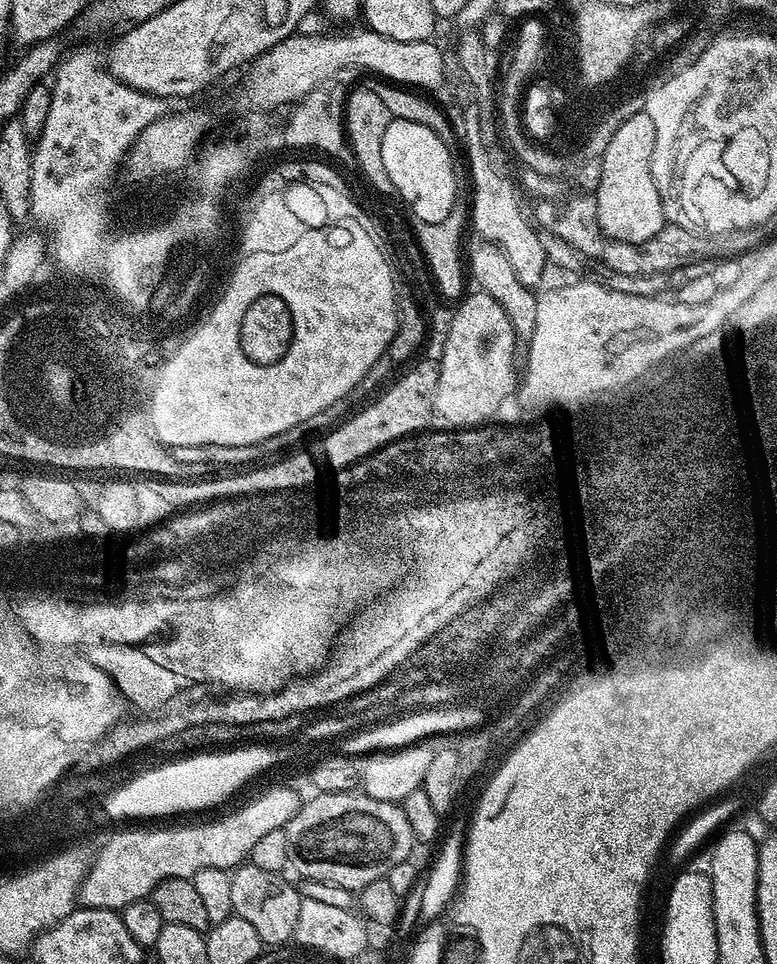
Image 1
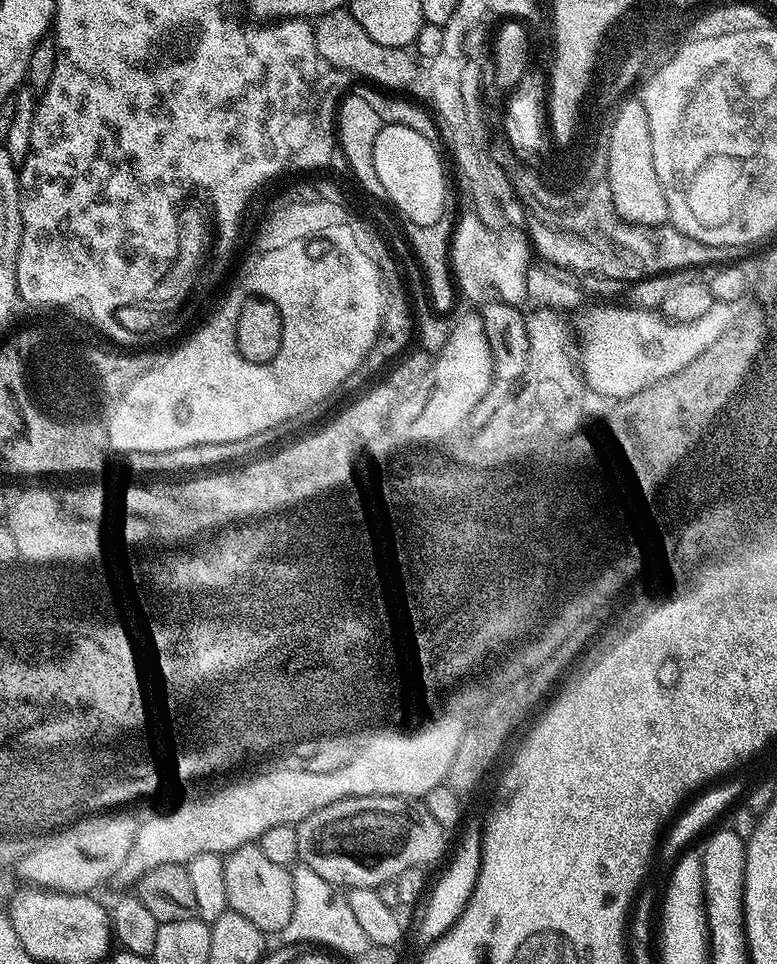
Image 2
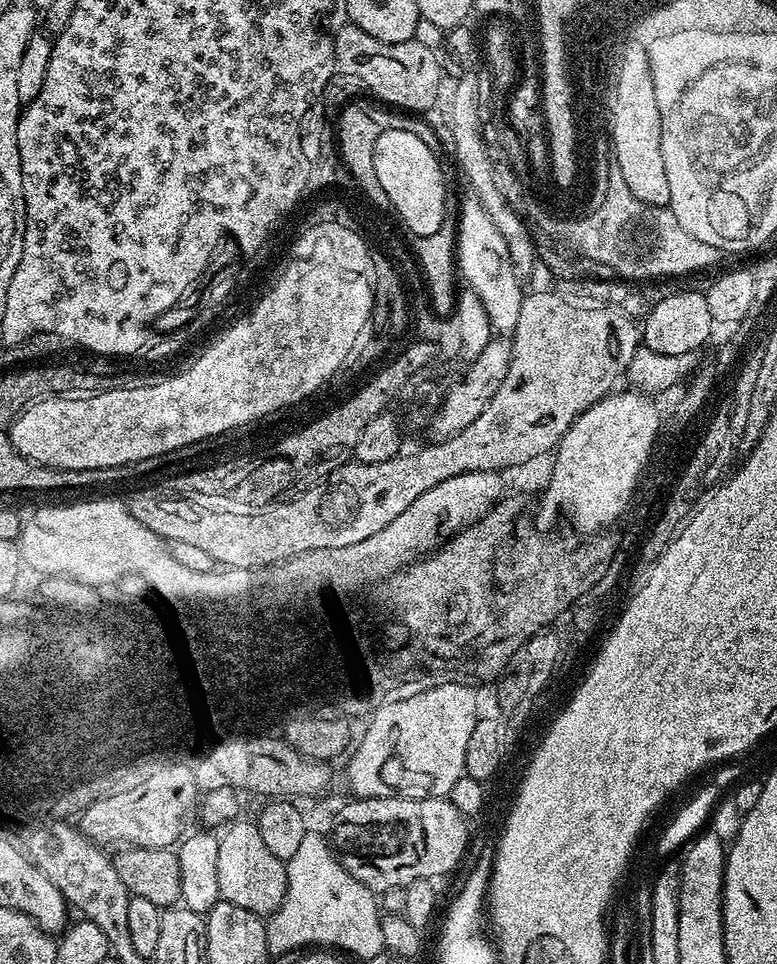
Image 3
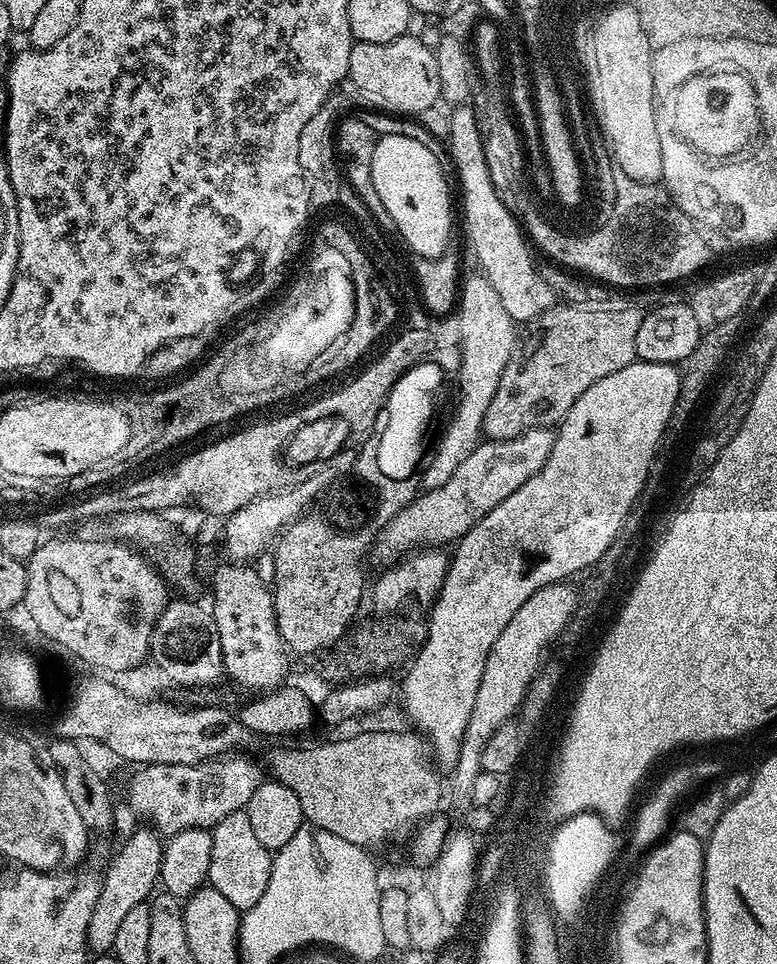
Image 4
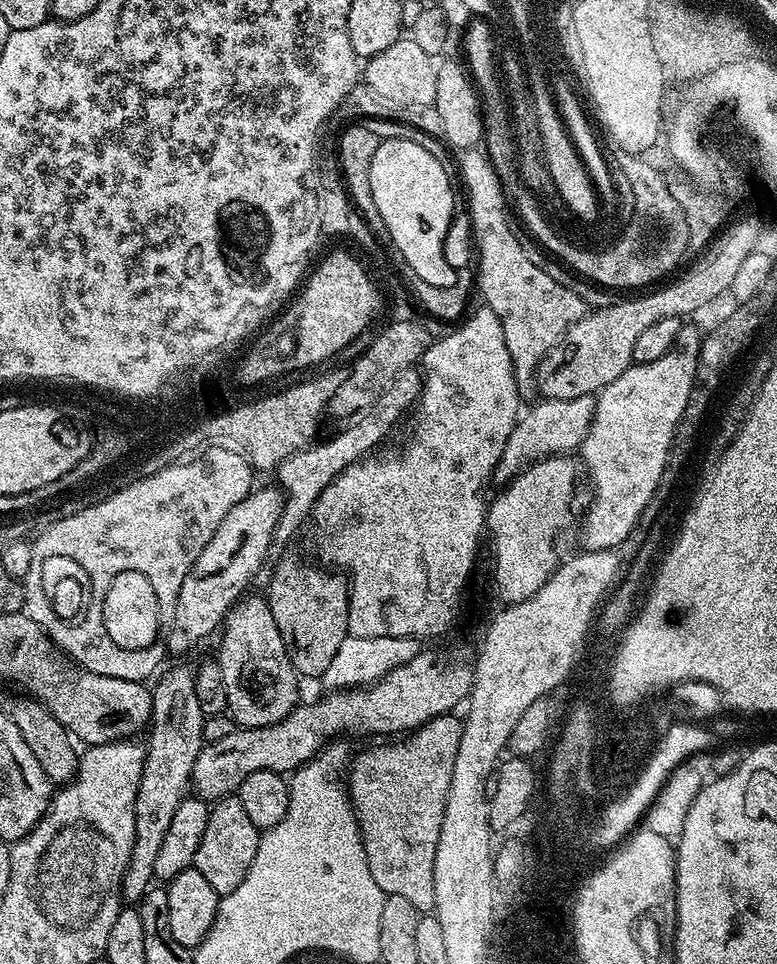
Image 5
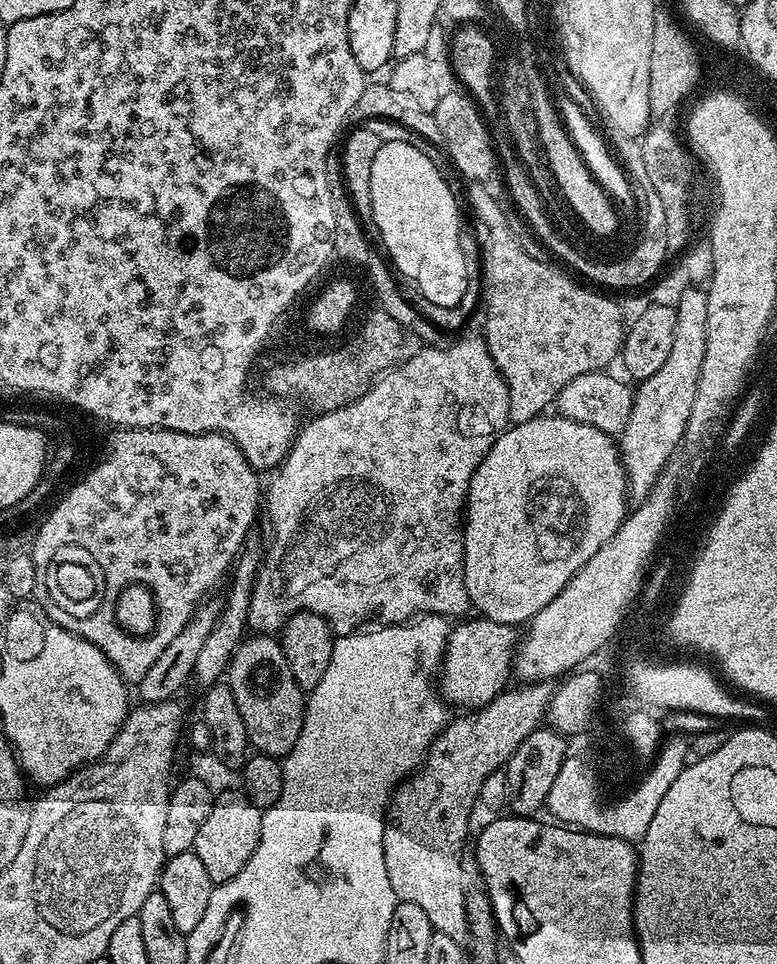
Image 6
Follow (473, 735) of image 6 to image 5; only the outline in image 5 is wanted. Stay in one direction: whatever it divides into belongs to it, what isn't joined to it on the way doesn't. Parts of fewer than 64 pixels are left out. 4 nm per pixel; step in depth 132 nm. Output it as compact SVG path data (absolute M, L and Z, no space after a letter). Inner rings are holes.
M459 715L439 716L397 739L397 744L380 742L377 748L368 748L357 756L355 753L346 769L346 791L356 812L374 882L385 896L399 894L421 914L431 913L436 906L434 856L463 730Z

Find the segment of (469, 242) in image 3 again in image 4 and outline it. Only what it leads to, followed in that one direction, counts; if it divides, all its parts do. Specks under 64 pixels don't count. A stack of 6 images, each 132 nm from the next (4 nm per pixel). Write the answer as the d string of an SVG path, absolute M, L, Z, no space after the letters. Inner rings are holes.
M475 274L463 281L458 297L458 313L460 312L460 342L458 349L462 362L458 373L460 379L460 401L456 404L456 413L432 456L422 472L422 484L425 489L441 488L446 481L466 462L466 458L481 443L484 431L484 419L490 410L490 402L500 385L504 367L510 362L512 353L518 347L516 336L517 321L506 314L506 306L502 306L502 298L494 291L494 286L482 274Z

